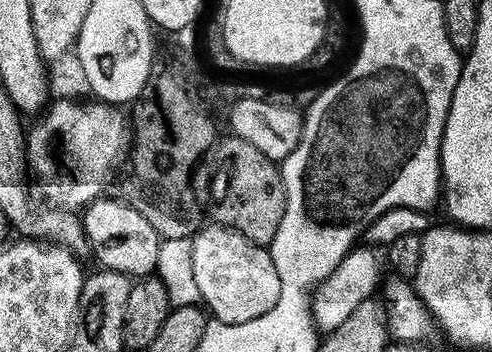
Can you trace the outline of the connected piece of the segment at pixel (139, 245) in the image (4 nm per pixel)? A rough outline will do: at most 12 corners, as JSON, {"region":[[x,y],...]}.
{"region":[[133,206],[82,209],[89,252],[109,272],[152,275],[160,236]]}

